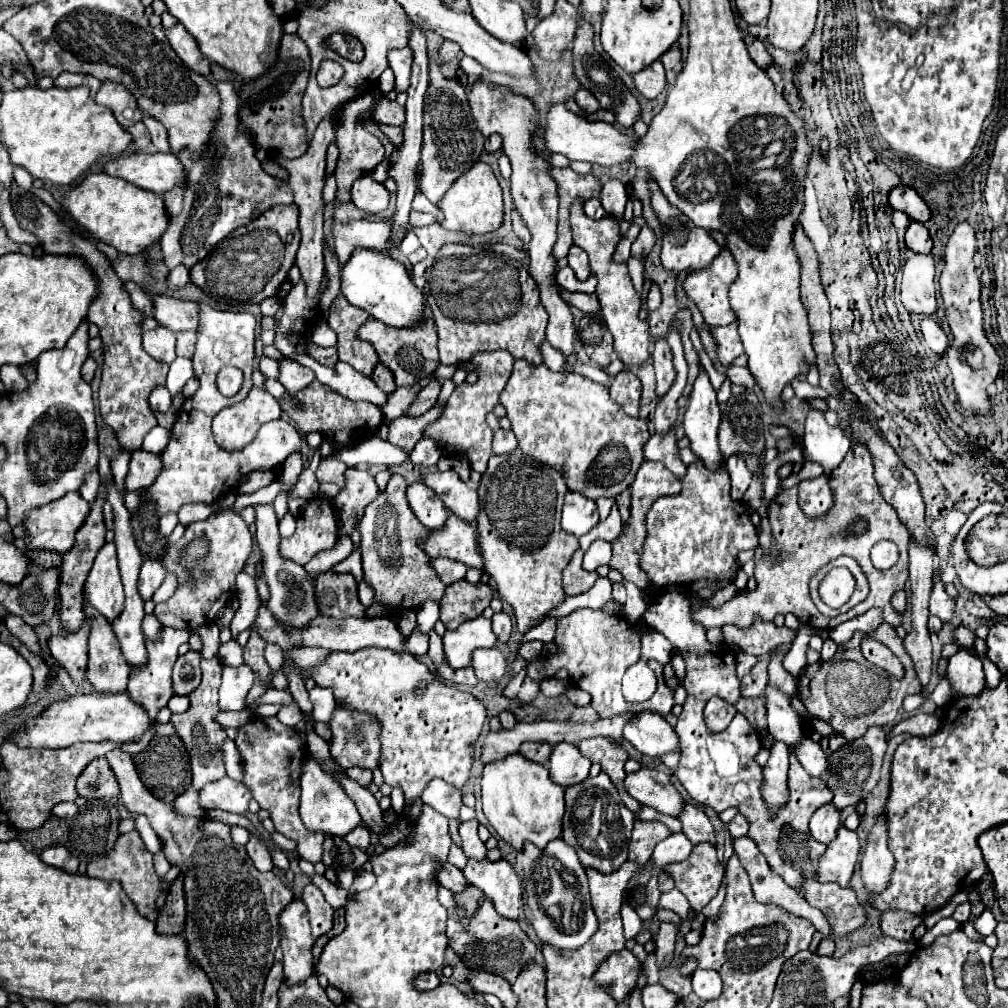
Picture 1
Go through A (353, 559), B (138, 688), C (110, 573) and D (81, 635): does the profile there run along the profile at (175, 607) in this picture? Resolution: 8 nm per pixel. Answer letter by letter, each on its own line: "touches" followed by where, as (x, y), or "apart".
A: apart
B: touches (178, 628)
C: apart
D: apart

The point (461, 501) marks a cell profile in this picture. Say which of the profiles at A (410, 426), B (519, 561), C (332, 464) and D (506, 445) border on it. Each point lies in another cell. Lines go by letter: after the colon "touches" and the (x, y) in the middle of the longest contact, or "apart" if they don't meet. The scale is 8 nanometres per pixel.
A: apart
B: touches (478, 506)
C: apart
D: apart

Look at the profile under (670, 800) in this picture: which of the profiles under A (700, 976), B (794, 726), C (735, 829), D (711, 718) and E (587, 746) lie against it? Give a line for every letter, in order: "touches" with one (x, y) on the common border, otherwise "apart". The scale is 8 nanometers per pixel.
A: apart
B: apart
C: apart
D: apart
E: touches (628, 792)

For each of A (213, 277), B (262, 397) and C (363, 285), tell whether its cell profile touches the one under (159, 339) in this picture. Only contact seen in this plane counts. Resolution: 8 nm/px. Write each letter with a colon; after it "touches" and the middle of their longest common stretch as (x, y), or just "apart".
A: apart
B: apart
C: apart

